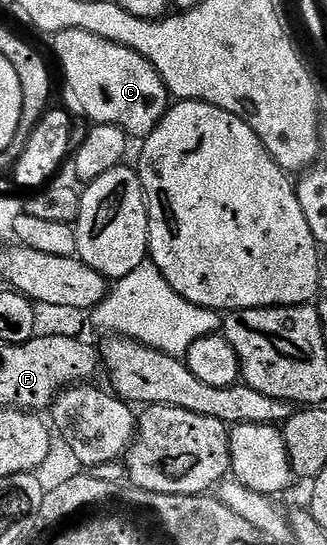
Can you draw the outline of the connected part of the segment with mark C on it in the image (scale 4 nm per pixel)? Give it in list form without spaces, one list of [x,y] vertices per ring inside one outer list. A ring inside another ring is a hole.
[[[67,31],[55,36],[56,55],[64,70],[64,79],[76,103],[92,118],[93,124],[120,127],[129,136],[146,137],[162,121],[170,106],[168,86],[160,74],[137,51],[114,45],[94,33]]]

